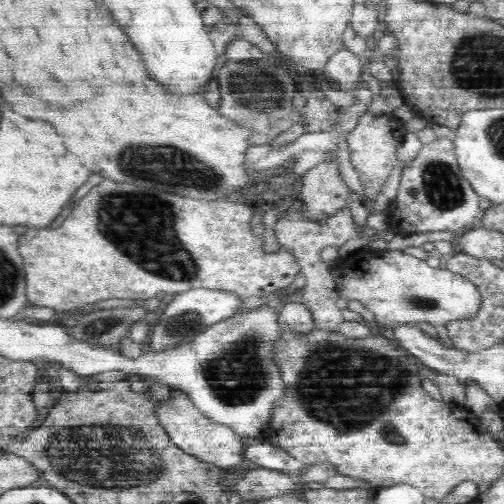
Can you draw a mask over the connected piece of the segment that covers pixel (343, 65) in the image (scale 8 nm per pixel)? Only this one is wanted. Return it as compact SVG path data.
M342 45L332 56L328 57L321 70L323 70L324 76L328 80L339 83L339 89L351 93L361 81L360 71L363 69L364 67L360 65L358 55Z

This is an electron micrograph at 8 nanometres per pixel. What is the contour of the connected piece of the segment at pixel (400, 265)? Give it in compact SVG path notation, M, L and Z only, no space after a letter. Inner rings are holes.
M379 251L368 257L366 264L360 260L360 264L356 264L352 268L352 272L348 272L346 278L342 277L342 268L334 268L334 272L330 272L337 282L338 292L348 301L358 300L366 308L368 308L376 316L377 323L386 325L392 329L396 323L420 323L425 322L434 327L445 325L450 322L460 320L474 320L476 314L479 314L484 300L480 289L464 276L460 276L443 264L436 268L429 266L426 261L416 258L412 255L400 251Z

